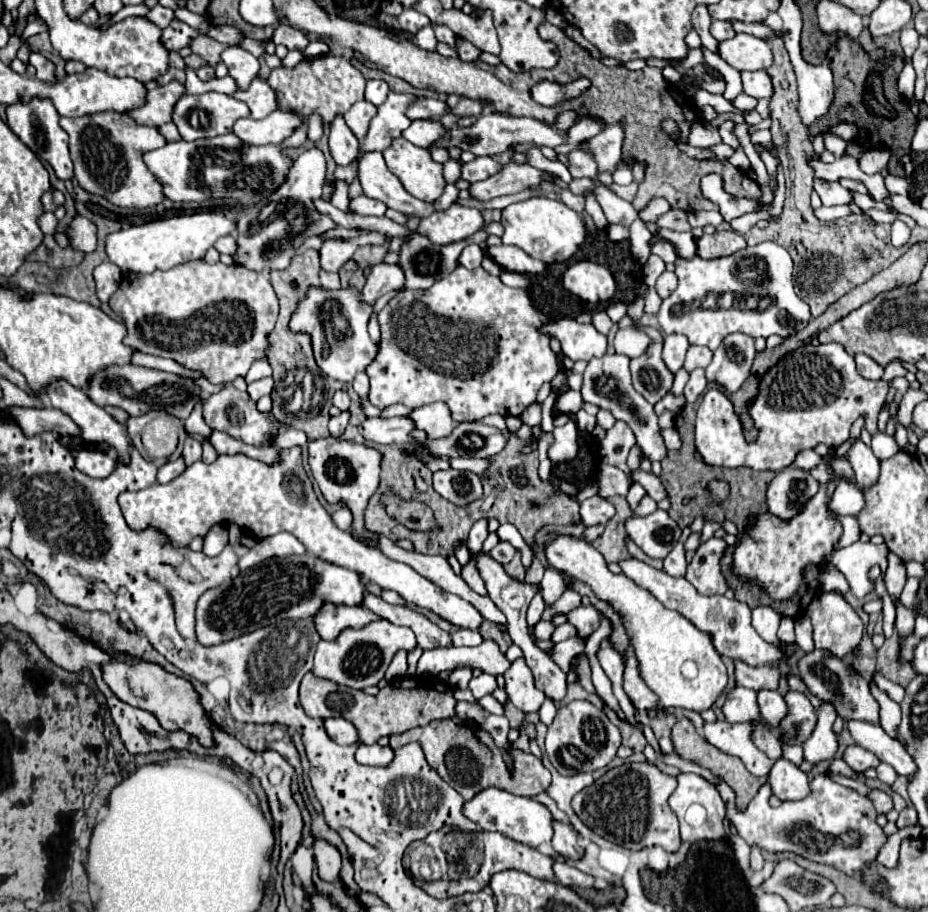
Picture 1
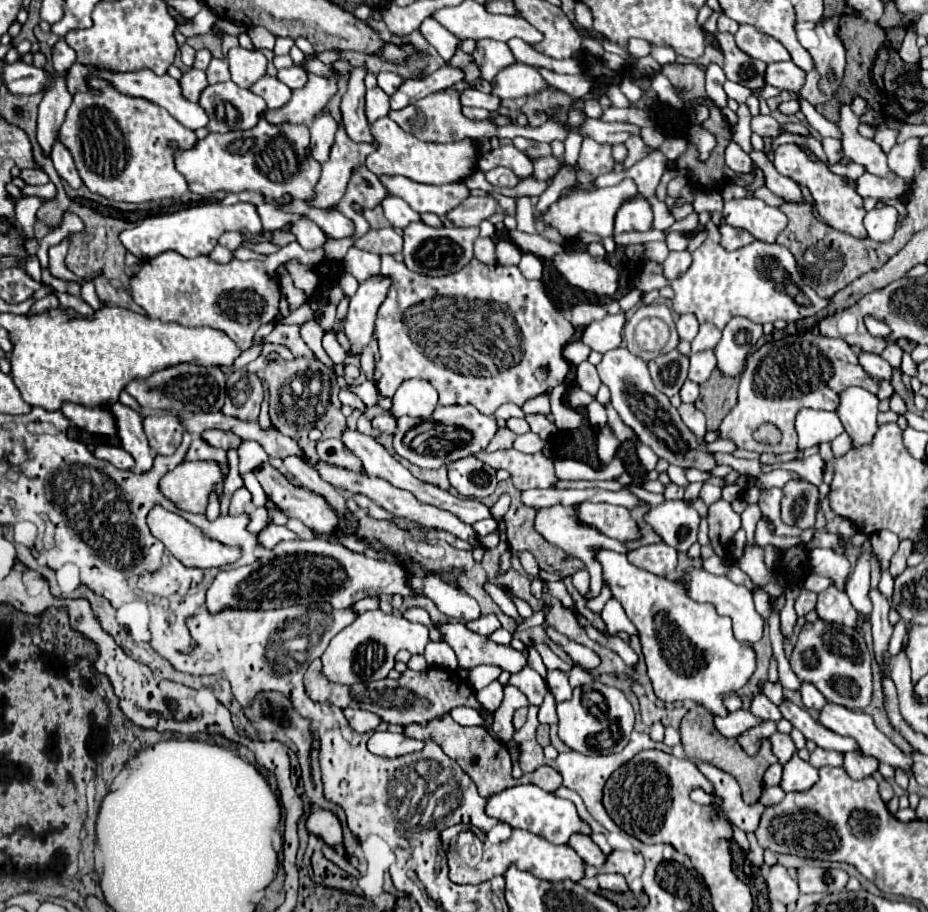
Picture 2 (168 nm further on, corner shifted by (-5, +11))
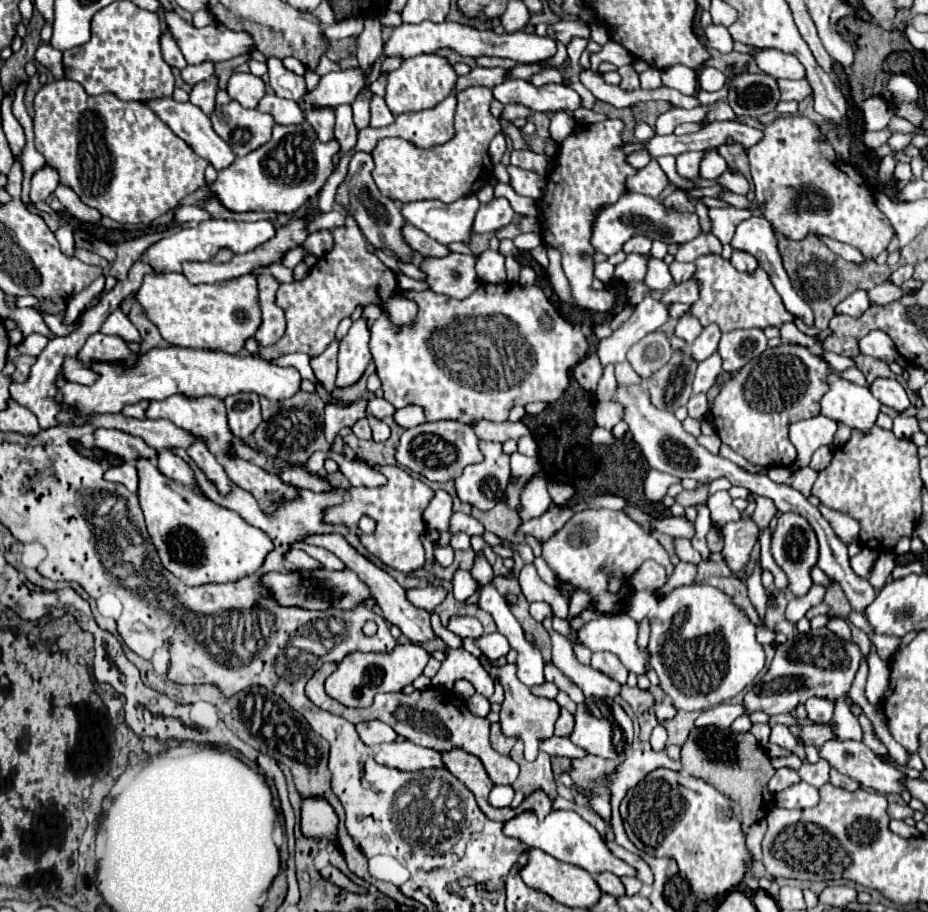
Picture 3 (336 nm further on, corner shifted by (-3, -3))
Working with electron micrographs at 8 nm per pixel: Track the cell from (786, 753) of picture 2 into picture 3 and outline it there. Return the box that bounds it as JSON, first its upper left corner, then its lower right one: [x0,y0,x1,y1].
[768,769,800,793]

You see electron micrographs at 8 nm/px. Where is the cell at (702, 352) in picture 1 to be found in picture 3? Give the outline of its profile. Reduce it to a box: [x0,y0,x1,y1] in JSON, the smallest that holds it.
[690,323,720,361]

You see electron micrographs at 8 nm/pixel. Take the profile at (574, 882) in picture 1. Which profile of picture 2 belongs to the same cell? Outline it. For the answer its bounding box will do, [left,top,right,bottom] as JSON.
[596,873,628,893]

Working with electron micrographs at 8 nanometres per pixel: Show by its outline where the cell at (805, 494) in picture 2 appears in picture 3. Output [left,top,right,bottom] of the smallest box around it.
[772,513,818,597]

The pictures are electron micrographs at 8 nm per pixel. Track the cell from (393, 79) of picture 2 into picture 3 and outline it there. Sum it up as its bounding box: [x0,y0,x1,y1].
[386,53,456,115]

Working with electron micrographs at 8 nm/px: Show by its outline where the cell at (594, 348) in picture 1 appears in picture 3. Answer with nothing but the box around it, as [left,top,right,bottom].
[598,295,670,365]

